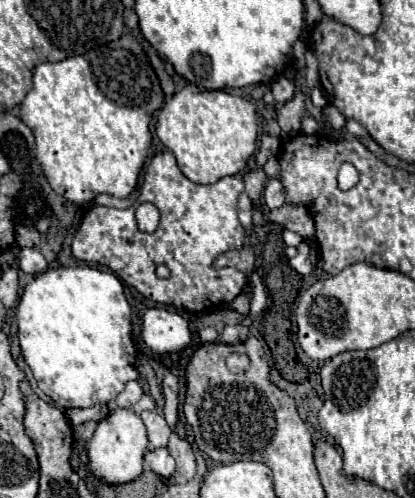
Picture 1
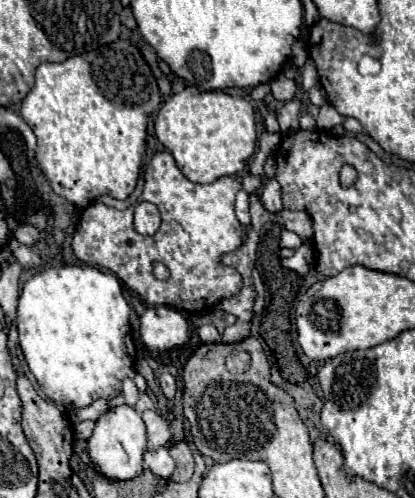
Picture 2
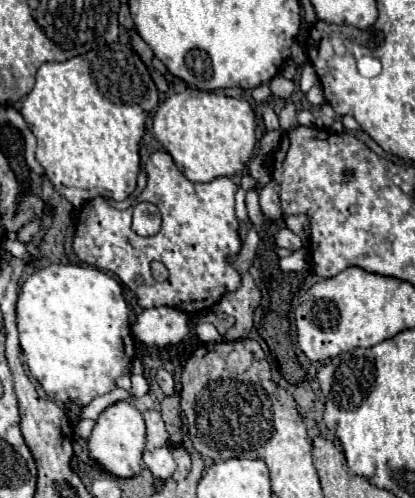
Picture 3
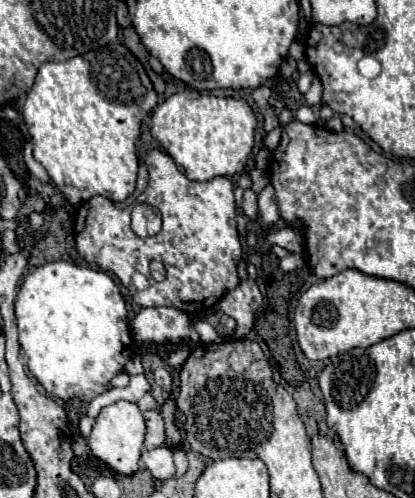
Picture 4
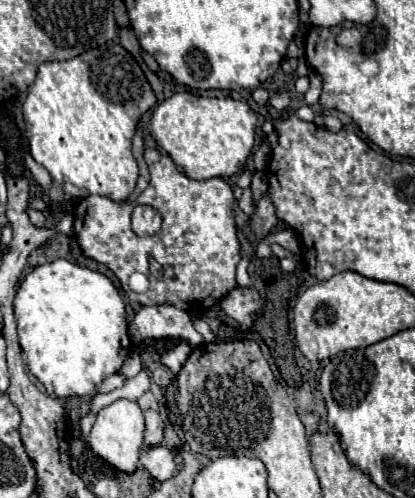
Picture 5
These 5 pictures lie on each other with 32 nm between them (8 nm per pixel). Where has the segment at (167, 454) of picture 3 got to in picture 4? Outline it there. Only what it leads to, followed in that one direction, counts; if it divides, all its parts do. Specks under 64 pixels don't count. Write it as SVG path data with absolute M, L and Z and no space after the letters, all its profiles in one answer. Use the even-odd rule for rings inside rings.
M158 446L154 450L144 450L140 460L142 460L144 468L148 468L156 480L168 480L174 476L172 450L166 446Z

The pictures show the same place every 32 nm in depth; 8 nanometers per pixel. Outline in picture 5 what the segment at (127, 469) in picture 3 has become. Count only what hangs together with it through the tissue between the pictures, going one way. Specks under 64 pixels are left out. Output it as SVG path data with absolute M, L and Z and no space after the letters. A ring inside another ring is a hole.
M116 400L98 412L96 422L94 422L92 432L88 434L86 442L100 458L104 458L114 468L118 468L122 472L134 472L136 464L138 464L140 448L142 448L142 434L144 434L144 414L142 414L138 402Z

